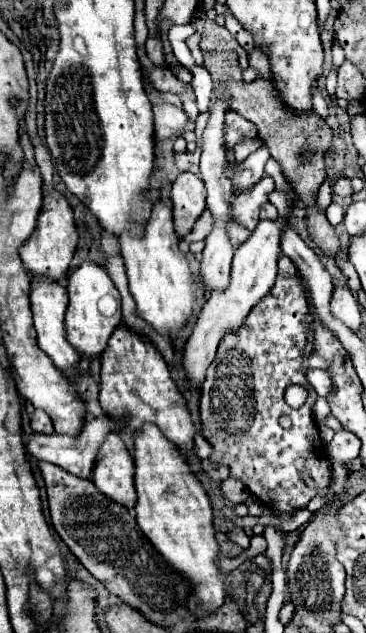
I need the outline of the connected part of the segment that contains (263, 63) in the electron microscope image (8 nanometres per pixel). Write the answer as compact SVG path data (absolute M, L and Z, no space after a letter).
M254 49L254 53L250 55L250 67L258 69L260 77L270 79L270 73L268 73L268 59L266 59L266 57L262 57L262 55L258 53L258 49Z

